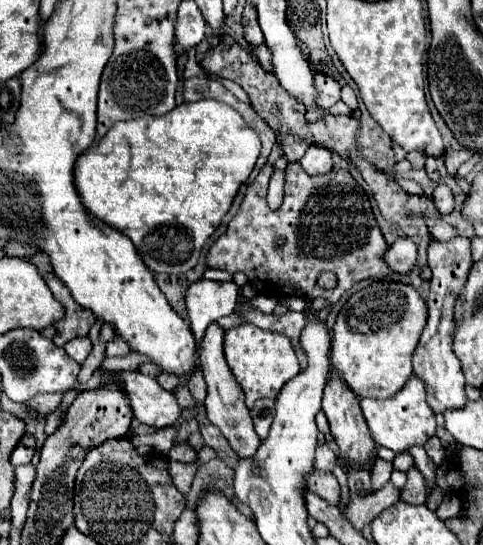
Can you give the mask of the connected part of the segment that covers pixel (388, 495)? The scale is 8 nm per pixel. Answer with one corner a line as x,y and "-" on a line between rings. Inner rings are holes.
349,469
347,476
350,503
344,509
344,517
352,523
354,529
362,529
374,517
378,517
386,507
390,507
390,505
394,505
398,501
400,491
392,483
388,483
386,487
362,497
362,494
357,489
360,485
362,487
362,482
371,482
370,474
366,471

